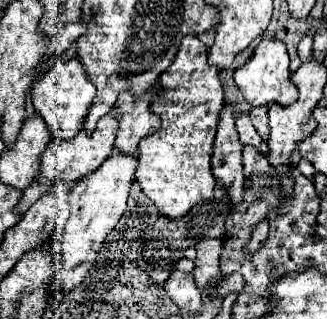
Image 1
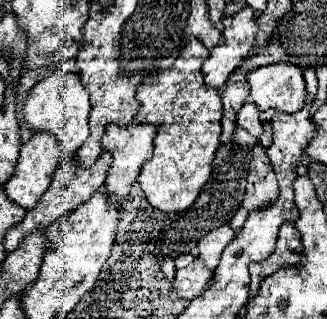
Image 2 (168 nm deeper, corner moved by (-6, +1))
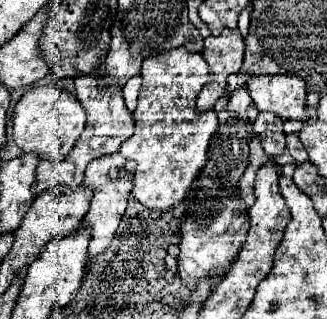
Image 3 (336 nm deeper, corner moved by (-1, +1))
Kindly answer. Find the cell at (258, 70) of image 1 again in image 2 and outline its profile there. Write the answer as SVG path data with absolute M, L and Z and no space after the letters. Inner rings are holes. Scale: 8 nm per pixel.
M267 64L255 68L247 74L247 82L251 86L251 98L259 110L275 108L277 112L297 112L305 104L305 80L303 68L295 64Z

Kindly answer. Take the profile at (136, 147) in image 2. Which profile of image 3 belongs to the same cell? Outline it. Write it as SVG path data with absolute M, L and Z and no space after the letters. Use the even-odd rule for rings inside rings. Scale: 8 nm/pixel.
M110 154L110 156L104 156L104 158L92 160L88 164L88 168L86 168L84 184L88 188L92 188L92 192L94 192L92 202L90 202L90 210L82 220L82 226L90 228L90 246L88 246L88 262L90 264L110 246L110 240L114 238L116 228L118 228L118 224L120 224L120 220L122 220L124 212L126 212L126 202L128 202L128 196L132 192L132 176L118 176L116 180L108 178L108 172L116 170L116 168L122 170L124 162L126 160L120 160L120 156Z

